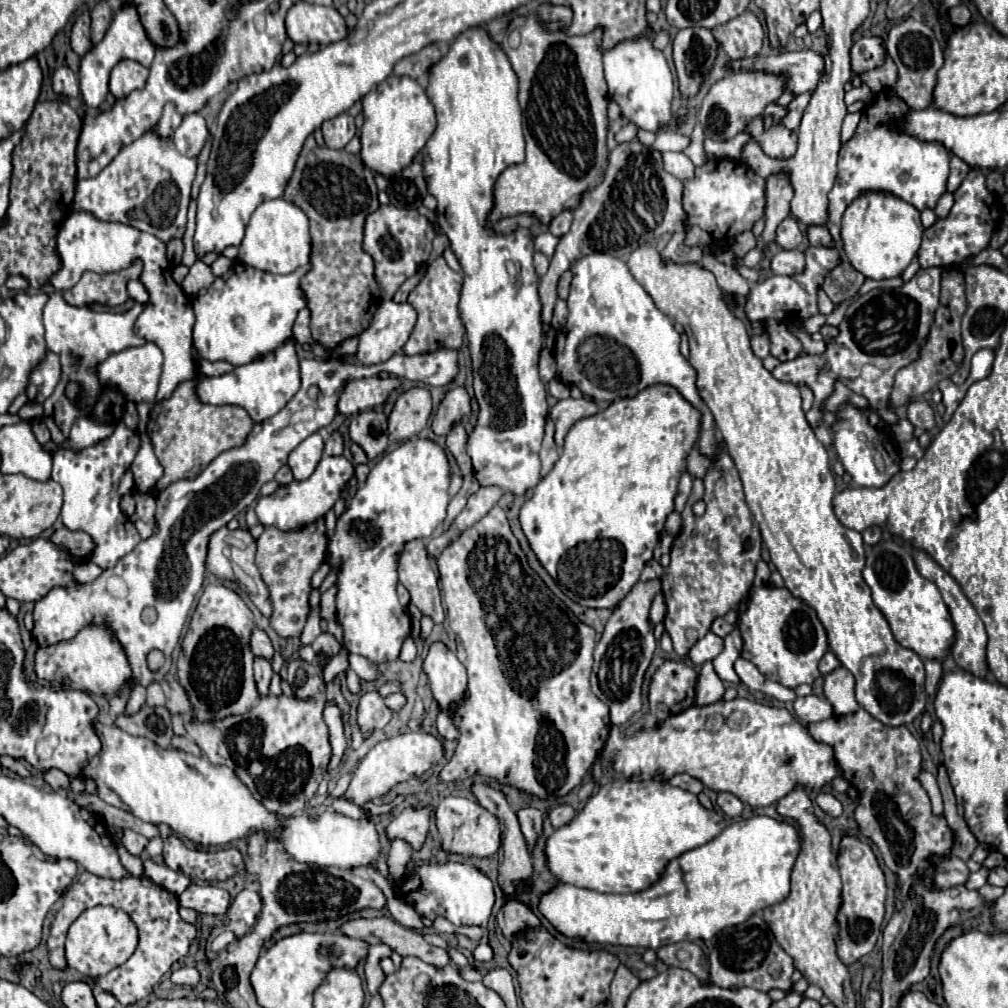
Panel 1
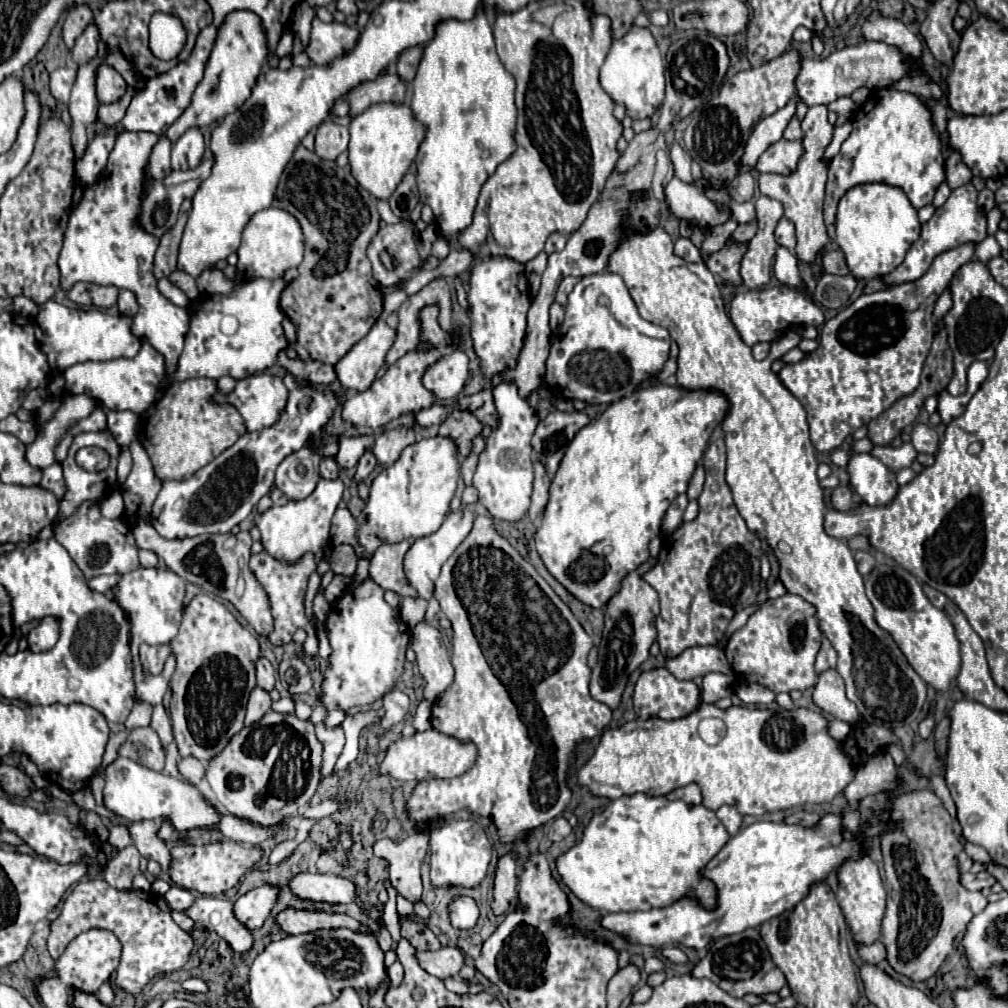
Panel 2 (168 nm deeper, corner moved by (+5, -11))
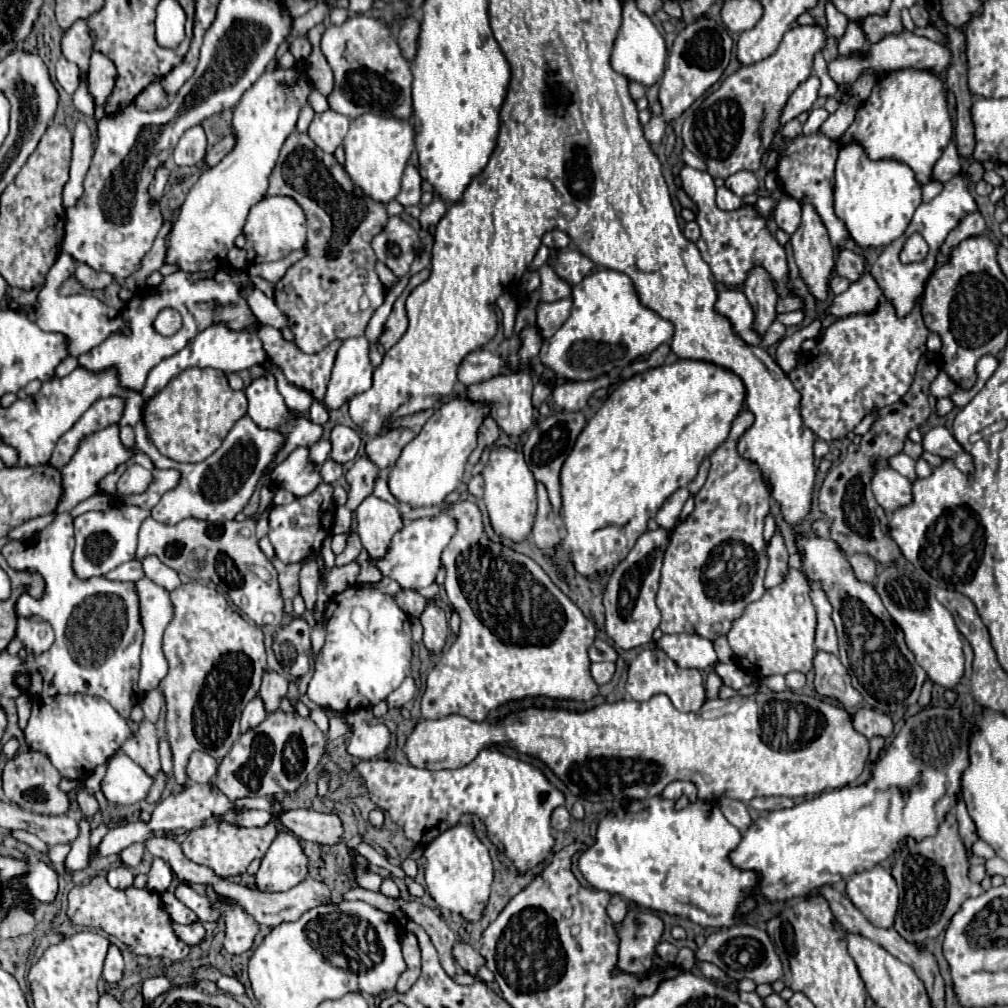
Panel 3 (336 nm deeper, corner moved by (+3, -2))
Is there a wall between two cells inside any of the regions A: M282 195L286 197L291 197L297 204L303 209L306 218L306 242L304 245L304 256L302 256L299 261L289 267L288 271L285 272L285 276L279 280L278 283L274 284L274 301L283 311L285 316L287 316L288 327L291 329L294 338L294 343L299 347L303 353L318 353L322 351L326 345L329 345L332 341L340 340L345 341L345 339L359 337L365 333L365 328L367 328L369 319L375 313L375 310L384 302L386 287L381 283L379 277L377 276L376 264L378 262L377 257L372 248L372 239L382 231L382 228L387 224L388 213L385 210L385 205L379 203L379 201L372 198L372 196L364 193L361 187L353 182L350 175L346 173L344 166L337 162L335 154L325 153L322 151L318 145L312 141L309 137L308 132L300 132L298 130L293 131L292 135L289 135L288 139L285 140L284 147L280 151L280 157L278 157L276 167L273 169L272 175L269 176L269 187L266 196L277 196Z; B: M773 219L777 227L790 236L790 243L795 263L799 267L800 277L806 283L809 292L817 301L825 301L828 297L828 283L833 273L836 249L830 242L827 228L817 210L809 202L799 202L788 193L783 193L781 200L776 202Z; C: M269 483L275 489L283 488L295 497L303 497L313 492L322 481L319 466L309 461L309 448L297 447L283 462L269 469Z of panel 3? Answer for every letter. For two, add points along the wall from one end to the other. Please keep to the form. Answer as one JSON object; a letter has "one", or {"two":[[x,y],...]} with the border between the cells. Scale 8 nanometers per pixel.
{"A":"one","B":{"two":[[801,202],[801,220],[792,236]]},"C":"one"}

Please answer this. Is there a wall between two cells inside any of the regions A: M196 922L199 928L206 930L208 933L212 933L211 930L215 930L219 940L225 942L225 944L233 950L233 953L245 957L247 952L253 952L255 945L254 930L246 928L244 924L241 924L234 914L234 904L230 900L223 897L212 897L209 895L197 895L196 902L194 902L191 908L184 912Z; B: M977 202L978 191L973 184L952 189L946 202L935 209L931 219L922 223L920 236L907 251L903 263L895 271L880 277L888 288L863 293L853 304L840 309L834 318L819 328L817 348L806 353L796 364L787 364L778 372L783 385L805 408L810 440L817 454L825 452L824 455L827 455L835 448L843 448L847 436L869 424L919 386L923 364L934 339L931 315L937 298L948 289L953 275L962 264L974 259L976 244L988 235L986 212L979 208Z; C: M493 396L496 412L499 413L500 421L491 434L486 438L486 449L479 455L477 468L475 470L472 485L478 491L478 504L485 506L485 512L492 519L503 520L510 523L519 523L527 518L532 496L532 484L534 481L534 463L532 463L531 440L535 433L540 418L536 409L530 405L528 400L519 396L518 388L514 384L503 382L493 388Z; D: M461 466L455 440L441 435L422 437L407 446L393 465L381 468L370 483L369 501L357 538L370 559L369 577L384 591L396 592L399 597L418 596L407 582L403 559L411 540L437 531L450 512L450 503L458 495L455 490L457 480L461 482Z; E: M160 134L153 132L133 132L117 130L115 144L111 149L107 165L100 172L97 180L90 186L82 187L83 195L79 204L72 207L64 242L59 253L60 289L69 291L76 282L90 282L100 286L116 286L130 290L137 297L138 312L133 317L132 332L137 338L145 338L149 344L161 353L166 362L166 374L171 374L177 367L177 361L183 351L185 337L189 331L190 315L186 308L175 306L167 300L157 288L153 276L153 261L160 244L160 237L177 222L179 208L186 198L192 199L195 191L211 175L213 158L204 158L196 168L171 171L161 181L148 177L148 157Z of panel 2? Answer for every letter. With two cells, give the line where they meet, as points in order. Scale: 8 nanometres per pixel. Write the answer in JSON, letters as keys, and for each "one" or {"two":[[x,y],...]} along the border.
{"A":"one","B":{"two":[[975,244],[966,242],[950,247],[932,261],[917,281],[888,287]]},"C":"one","D":{"two":[[411,539],[404,538],[397,542],[383,542],[370,555],[370,559]]},"E":{"two":[[147,176],[143,181],[143,194],[139,204],[139,222],[146,231],[159,237]]}}

